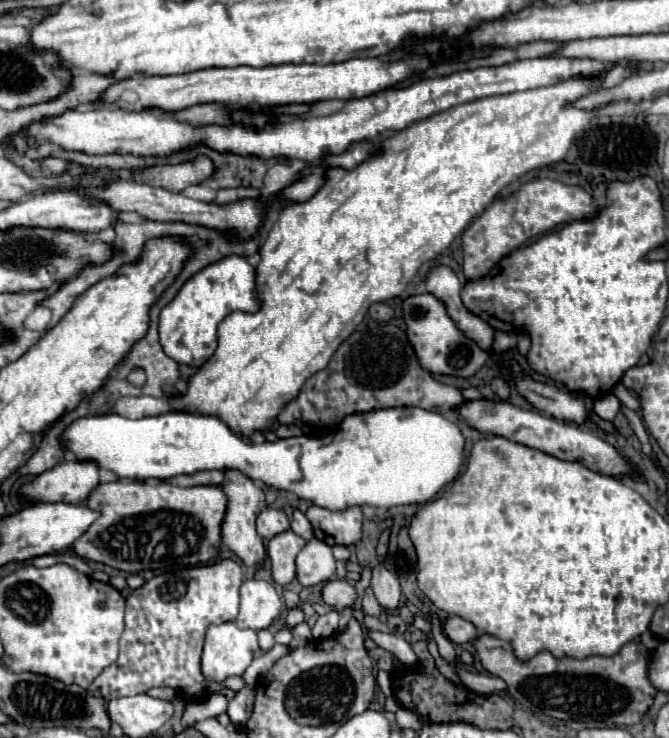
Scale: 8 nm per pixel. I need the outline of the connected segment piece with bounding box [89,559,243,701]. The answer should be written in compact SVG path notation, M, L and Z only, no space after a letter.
M221 559L213 565L181 569L177 575L157 575L143 587L129 591L125 599L125 631L121 635L119 657L89 685L89 691L105 697L105 701L145 693L151 687L171 687L181 691L187 701L213 693L231 699L235 695L233 689L203 677L201 649L209 625L235 621L241 583L241 567L233 559Z

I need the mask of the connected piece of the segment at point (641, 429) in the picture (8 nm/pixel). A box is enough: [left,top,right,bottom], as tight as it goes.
[621,405,653,459]

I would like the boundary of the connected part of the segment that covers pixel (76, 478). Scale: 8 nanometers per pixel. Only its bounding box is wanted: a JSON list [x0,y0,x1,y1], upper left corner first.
[19,461,99,503]

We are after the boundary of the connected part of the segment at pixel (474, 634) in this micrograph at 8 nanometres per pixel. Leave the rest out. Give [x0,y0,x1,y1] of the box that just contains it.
[443,615,479,643]

